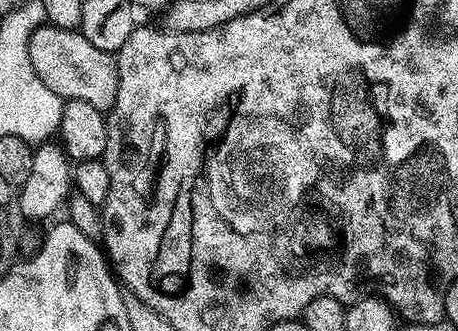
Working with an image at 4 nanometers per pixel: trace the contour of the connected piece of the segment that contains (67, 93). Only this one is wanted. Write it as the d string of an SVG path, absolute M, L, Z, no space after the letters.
M43 23L30 36L28 55L36 75L58 97L82 100L101 111L113 110L118 94L118 63L109 52L94 47L83 33Z

